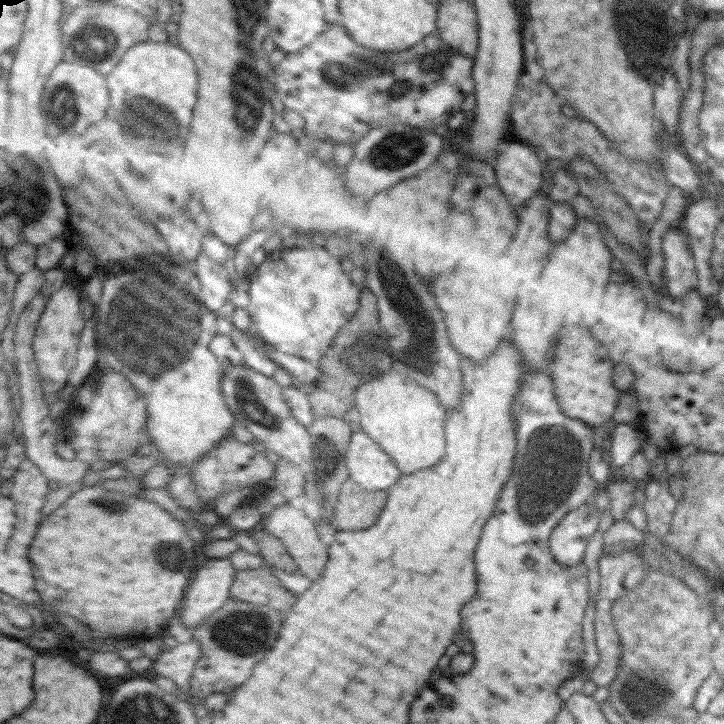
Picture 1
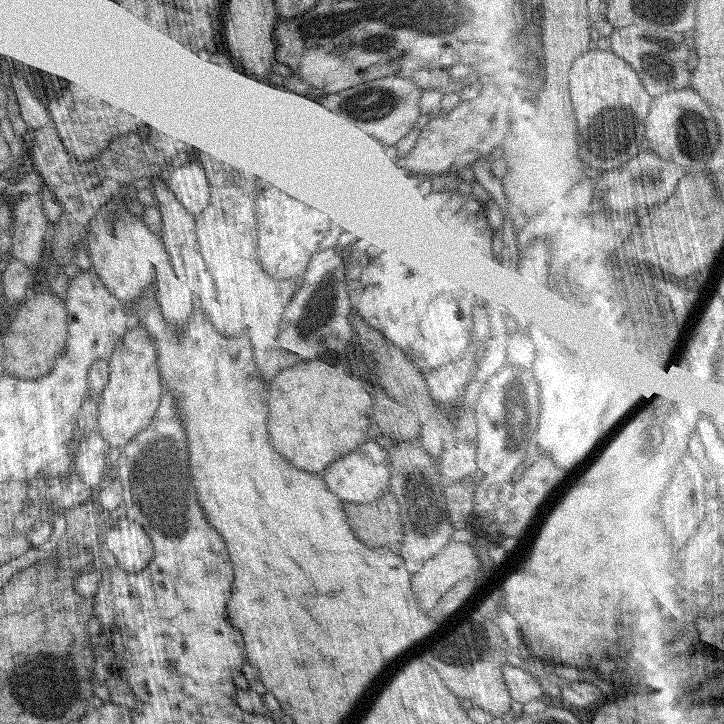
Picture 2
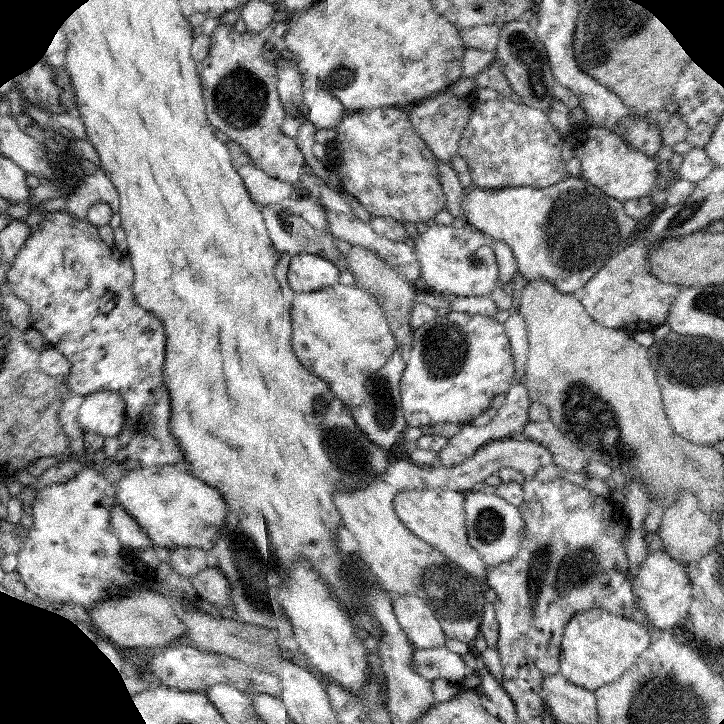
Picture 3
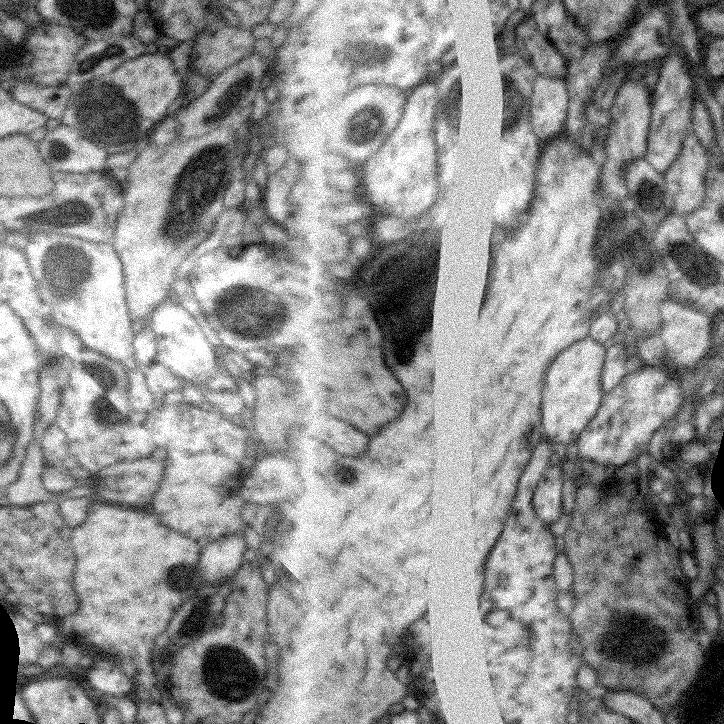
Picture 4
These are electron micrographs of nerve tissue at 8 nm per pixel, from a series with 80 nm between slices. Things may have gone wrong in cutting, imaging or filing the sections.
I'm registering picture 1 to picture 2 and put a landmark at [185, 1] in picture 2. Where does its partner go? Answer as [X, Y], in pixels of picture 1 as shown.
[558, 29]

